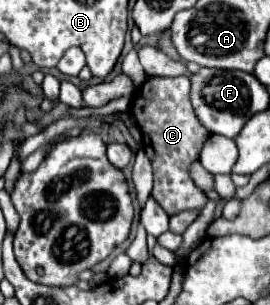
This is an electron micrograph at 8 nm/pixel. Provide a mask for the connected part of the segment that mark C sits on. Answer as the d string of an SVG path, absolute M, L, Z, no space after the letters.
M147 77L139 89L139 97L131 103L131 115L137 115L137 125L143 133L145 153L151 159L155 185L151 197L163 207L167 215L177 215L185 209L205 207L207 197L189 177L189 165L201 151L201 143L209 137L205 127L197 123L195 111L189 103L189 77Z

